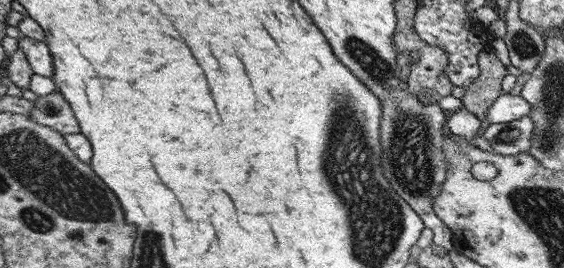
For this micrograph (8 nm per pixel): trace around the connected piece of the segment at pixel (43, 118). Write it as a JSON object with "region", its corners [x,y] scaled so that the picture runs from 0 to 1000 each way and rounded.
{"region":[[[92,340],[64,362],[57,381],[60,407],[48,429],[57,455],[96,481],[110,504],[140,493],[129,418],[106,343]]]}

